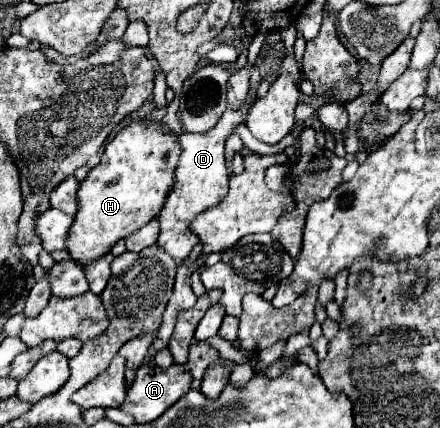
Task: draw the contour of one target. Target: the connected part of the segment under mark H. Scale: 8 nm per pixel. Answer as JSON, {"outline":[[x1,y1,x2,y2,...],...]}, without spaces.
{"outline":[[132,121,104,149,98,167,78,187,78,213,68,231,66,251,78,265,110,253,116,241,148,225,160,213,180,157,178,139,162,123]]}

